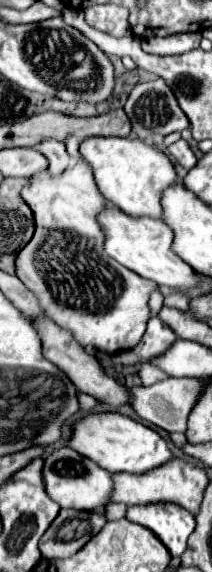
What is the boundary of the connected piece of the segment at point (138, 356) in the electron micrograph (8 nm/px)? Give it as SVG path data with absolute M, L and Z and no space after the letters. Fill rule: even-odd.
M152 316L142 342L134 350L104 358L104 360L100 360L100 364L104 368L110 368L110 366L136 366L136 364L148 362L156 356L162 356L176 340L178 340L178 336L172 332L172 328L168 328L158 316Z

